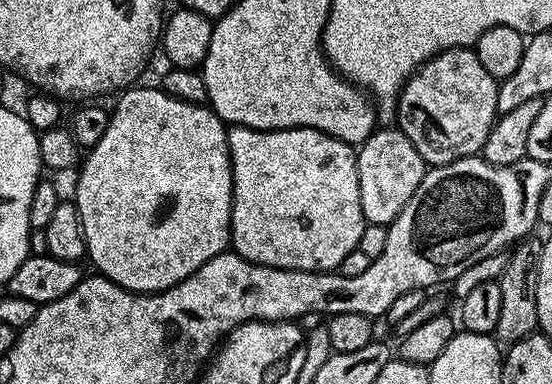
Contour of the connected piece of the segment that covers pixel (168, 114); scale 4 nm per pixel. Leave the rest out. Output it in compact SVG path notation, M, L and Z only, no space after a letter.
M128 88L118 95L119 103L115 111L110 111L107 127L97 140L97 144L86 151L81 165L78 167L79 179L75 182L73 201L81 216L81 228L87 245L86 257L96 266L98 273L110 282L116 282L121 288L132 290L134 294L156 294L162 290L181 284L201 264L213 260L213 256L224 253L231 241L231 201L233 200L233 172L231 171L231 153L227 143L228 127L223 119L215 115L210 105L189 104L185 100L177 100L164 90L155 88Z

